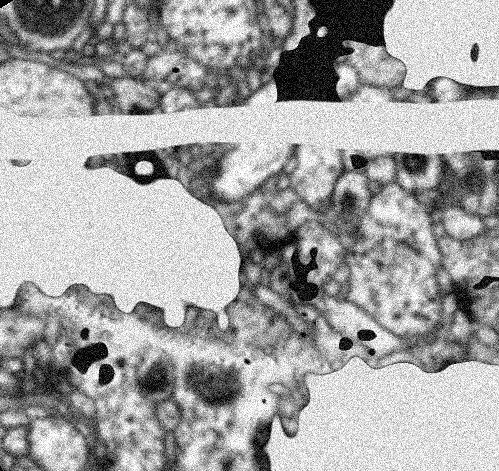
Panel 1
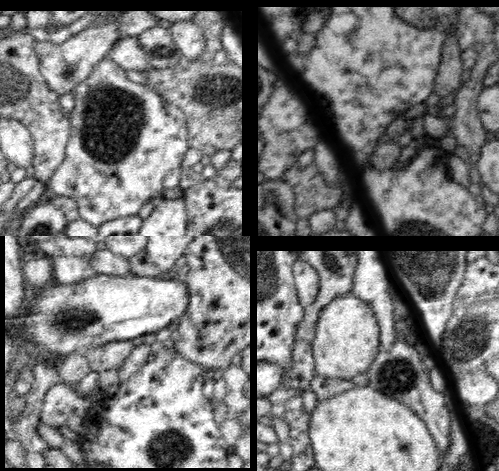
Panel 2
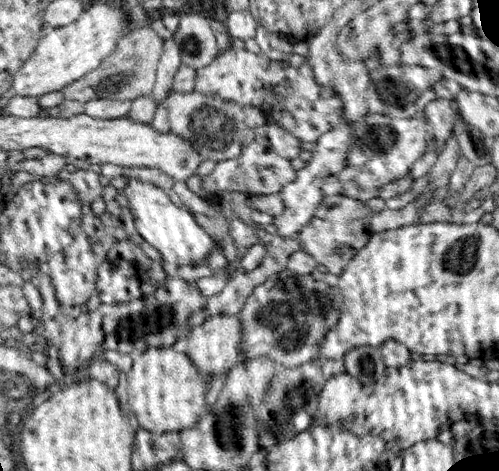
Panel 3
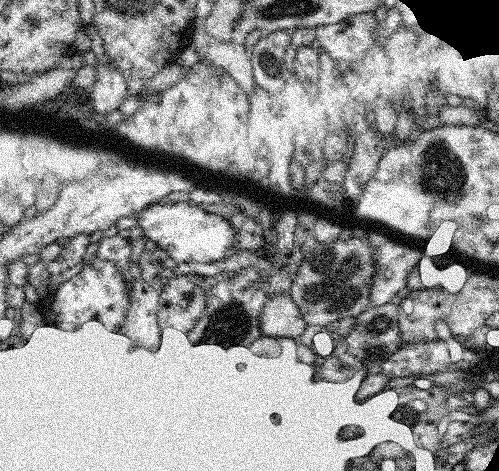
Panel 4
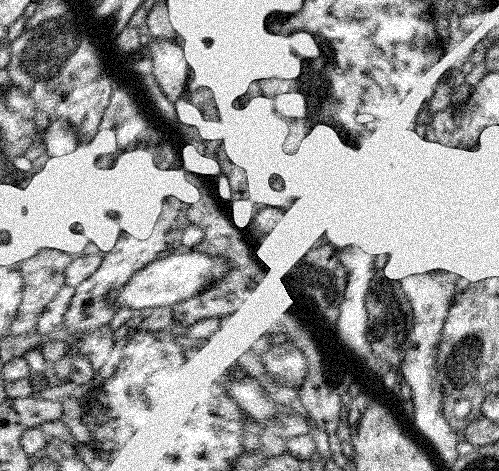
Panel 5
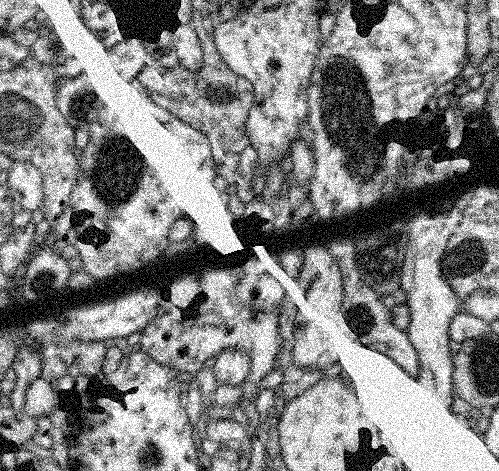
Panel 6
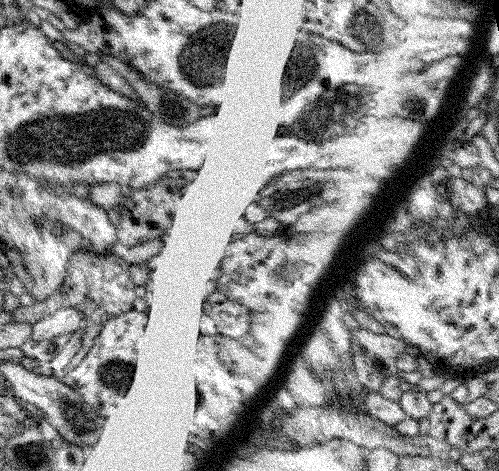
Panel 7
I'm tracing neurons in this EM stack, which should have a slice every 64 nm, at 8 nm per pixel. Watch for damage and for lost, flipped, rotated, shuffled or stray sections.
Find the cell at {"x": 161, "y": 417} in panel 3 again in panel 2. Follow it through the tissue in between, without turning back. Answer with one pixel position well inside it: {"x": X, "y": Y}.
{"x": 347, "y": 345}

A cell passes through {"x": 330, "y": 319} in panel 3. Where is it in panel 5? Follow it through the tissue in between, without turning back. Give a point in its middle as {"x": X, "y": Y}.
{"x": 319, "y": 291}

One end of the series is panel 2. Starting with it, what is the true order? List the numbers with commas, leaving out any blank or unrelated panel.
2, 6, 7, 5, 1, 4, 3

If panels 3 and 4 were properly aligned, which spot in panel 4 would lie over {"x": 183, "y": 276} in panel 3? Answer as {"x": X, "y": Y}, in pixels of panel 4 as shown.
{"x": 230, "y": 281}

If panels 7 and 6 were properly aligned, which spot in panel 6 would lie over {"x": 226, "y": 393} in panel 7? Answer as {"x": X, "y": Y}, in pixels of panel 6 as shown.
{"x": 116, "y": 228}

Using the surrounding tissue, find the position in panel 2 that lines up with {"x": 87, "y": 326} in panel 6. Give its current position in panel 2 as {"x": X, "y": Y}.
{"x": 116, "y": 324}

